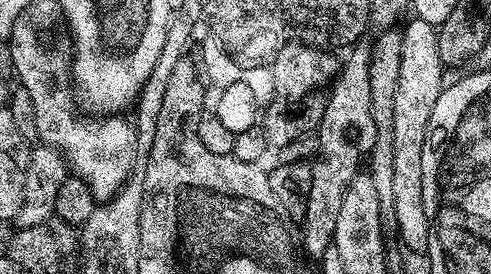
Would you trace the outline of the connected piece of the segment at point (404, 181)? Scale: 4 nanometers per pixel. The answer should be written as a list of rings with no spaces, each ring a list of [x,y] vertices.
[[[410,17],[401,35],[401,59],[399,80],[395,84],[393,101],[393,193],[392,221],[397,221],[397,234],[401,242],[413,254],[424,255],[429,248],[429,221],[423,208],[423,144],[429,134],[431,112],[435,100],[439,100],[443,89],[437,43],[438,27],[427,24],[427,20]]]

